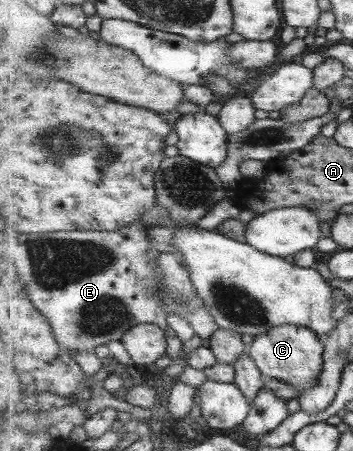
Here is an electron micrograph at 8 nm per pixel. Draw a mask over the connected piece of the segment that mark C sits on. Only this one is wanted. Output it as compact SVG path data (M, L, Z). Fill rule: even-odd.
M284 324L254 337L249 355L265 376L294 386L300 394L317 386L325 366L325 341L312 329L298 324Z

